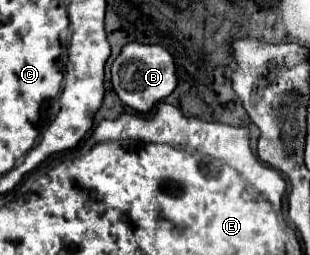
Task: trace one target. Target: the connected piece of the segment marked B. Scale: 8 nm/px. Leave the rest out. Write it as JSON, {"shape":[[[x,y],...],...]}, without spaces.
{"shape":[[[137,42],[125,44],[121,54],[111,66],[111,74],[113,74],[113,90],[117,92],[119,100],[137,112],[151,112],[155,104],[167,98],[177,86],[173,56],[161,46],[145,46]]]}

